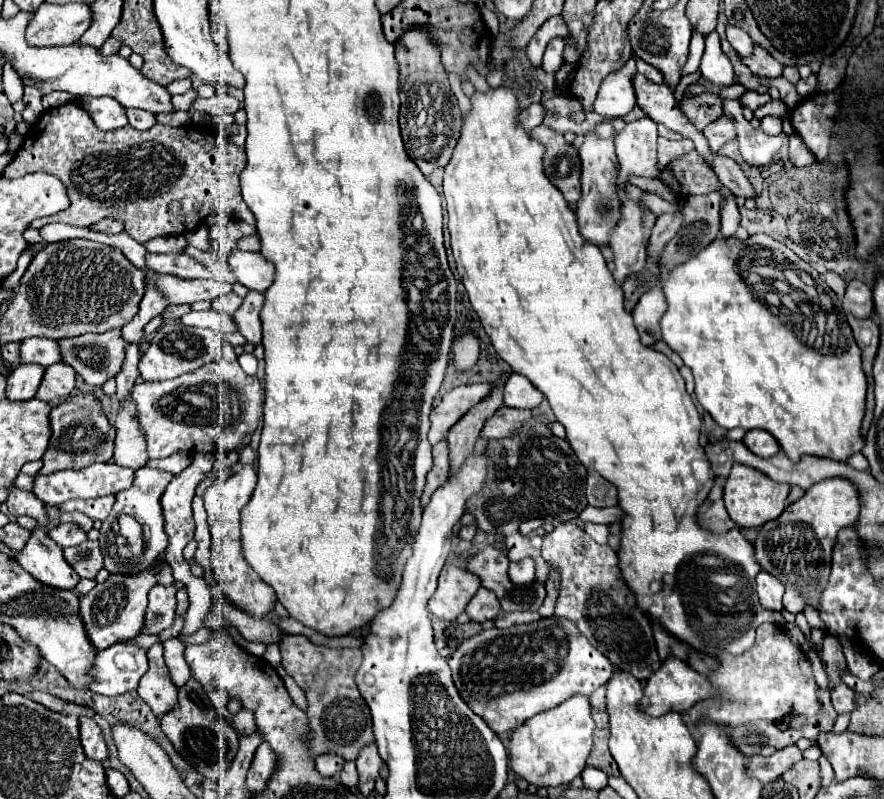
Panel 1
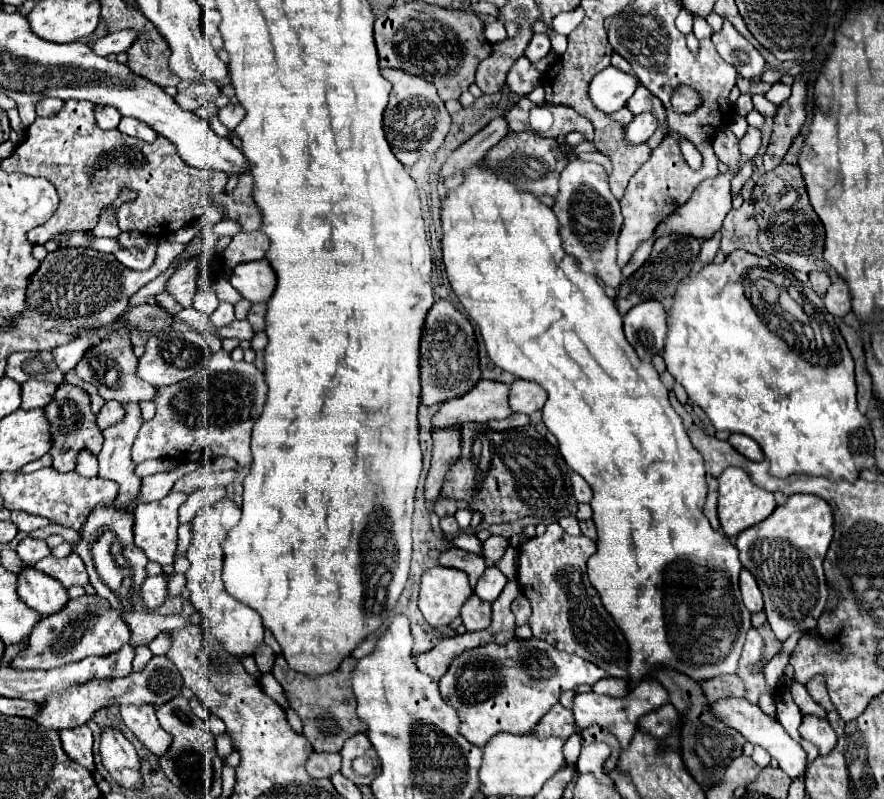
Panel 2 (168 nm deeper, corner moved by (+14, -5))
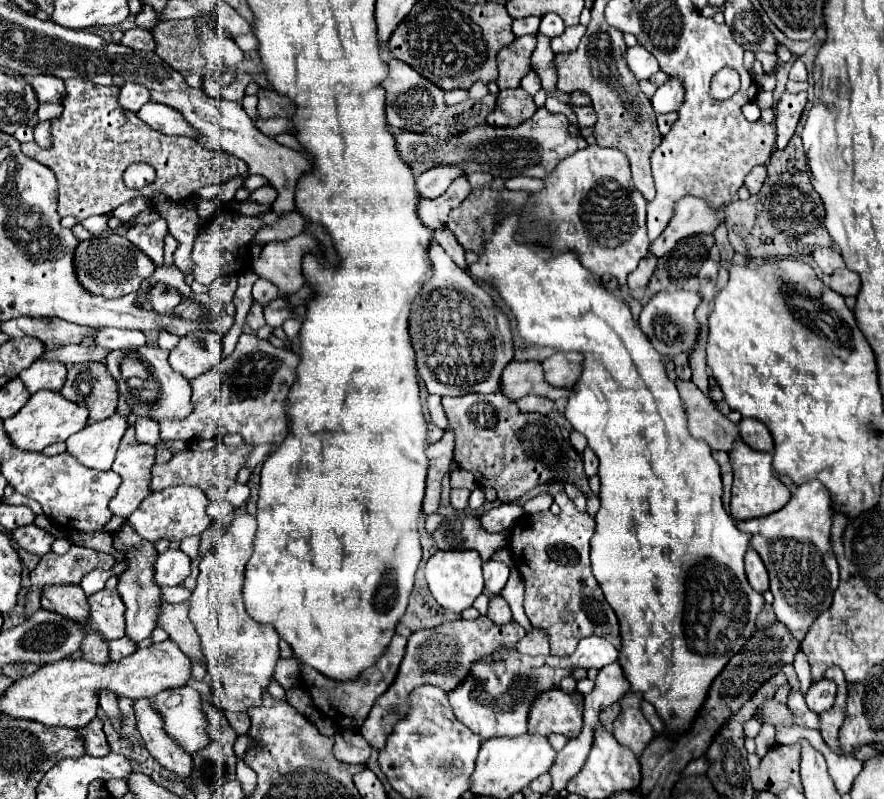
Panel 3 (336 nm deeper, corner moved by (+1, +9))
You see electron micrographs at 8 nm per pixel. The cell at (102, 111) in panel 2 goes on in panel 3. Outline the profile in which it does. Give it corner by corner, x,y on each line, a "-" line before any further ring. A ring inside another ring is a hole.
125,84
125,86
121,88
119,104
121,104
125,110
137,112
145,102
149,102
149,90
147,90
147,88
141,88
139,84

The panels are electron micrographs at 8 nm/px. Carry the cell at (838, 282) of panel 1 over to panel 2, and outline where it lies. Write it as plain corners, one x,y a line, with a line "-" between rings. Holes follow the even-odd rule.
812,272
810,274
810,286
812,286
812,290
816,294
822,296
828,290
828,286
830,286
830,276
824,274
824,272

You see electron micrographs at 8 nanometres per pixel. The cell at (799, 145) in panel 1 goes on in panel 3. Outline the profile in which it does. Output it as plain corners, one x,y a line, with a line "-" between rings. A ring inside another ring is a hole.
785,92
781,96
777,106
777,148
779,150
783,150
789,144
791,136
795,134
805,104
807,104
807,92
799,92
799,94

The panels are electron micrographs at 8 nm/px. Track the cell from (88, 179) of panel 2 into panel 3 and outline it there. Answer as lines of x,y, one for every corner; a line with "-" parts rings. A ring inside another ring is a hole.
69,78
65,80
67,96
63,98
63,114
59,118
51,120
51,146
41,148
37,142
25,142
21,144
21,152
47,168
51,168
59,182
59,216
73,216
77,222
83,222
95,214
109,214
117,206
133,200
133,198
147,198
155,200
157,194
163,194
171,202
187,202
191,200
201,188
211,184
223,182
223,170
221,170
221,150
203,150
193,138
187,136
167,136
153,128
149,128
145,122
141,122
133,112
121,108
117,104
119,88
109,86
97,86
85,78
-
133,162
147,162
155,168
157,178
151,186
141,190
129,190
123,182
123,172

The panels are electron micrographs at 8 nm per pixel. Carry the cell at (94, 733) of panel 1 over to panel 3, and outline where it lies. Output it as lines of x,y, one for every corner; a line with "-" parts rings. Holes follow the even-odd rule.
93,718
87,726
83,728
77,728
83,744
85,744
85,752
89,756
105,756
109,754
109,744
105,740
105,734
103,734
103,722
99,718

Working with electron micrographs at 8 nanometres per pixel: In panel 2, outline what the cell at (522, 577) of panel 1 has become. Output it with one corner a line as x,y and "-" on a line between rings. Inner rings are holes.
486,568
484,574
480,576
474,592
478,598
482,598
486,602
494,602
500,596
504,584
506,584
506,576
498,568

